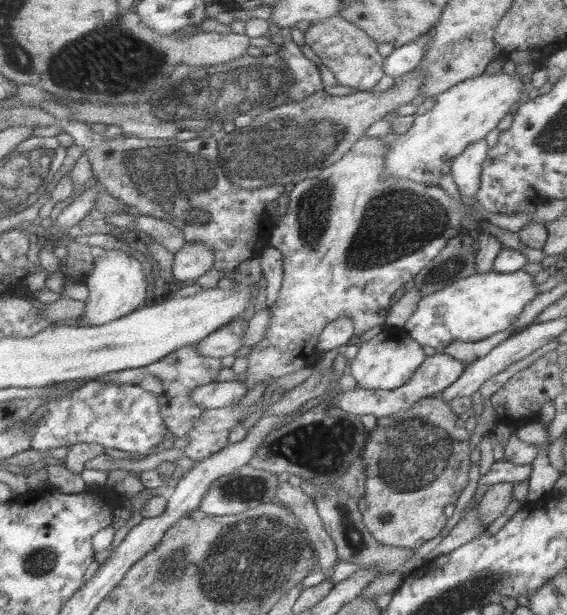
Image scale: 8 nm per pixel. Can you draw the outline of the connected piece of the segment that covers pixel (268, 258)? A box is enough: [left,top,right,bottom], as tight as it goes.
[261,244,284,307]

